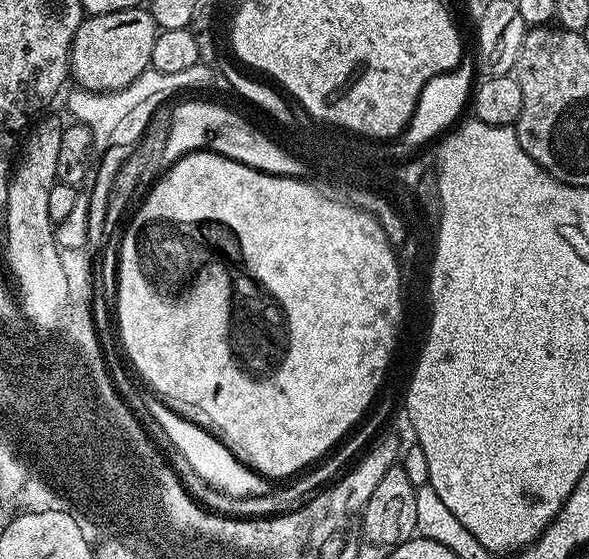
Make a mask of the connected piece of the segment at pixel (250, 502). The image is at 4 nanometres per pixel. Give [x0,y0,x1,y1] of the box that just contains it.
[191,400,392,517]

